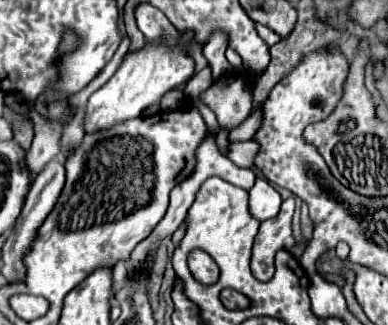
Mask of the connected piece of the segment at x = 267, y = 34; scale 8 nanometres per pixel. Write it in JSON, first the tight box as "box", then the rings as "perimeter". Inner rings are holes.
{"box":[255,24,281,46],"perimeter":[[[255,24],[255,30],[257,30],[257,34],[259,34],[269,46],[273,46],[273,44],[277,44],[277,42],[281,40],[279,34],[275,34],[271,28],[267,28],[267,26],[263,26],[263,24]]]}

